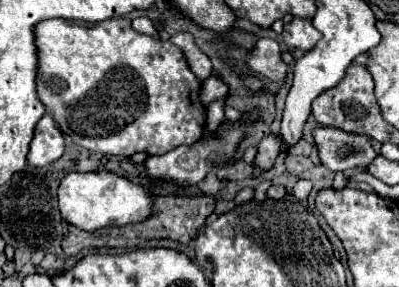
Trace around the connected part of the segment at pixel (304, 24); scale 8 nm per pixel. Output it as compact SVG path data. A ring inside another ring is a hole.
M293 18L293 22L283 26L283 42L289 48L301 48L301 50L309 52L315 48L319 38L321 38L321 34L311 26L309 20Z

